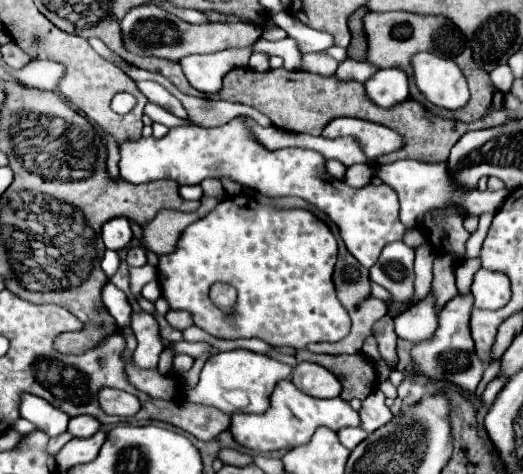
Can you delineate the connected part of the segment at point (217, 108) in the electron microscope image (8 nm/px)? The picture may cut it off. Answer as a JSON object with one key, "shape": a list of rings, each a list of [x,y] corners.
{"shape":[[[182,101],[182,105],[188,111],[188,119],[200,127],[218,127],[232,121],[238,115],[248,115],[254,121],[258,121],[262,127],[270,125],[270,119],[266,115],[262,115],[254,107],[240,105],[240,103],[212,103],[212,101],[210,103],[184,103]]]}

